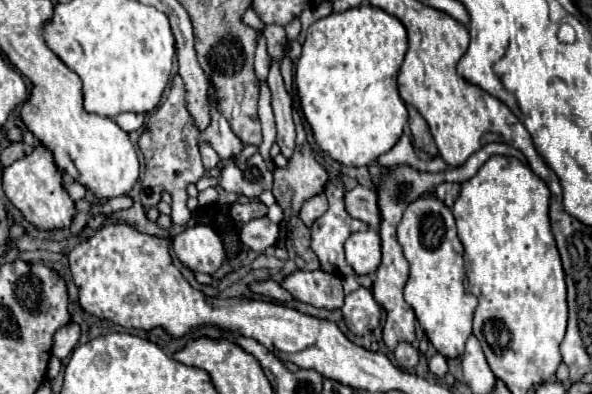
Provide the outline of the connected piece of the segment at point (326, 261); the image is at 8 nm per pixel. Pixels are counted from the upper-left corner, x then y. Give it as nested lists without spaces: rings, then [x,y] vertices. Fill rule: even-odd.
[[[335,179],[335,181],[331,181],[331,183],[327,185],[325,195],[327,195],[327,199],[329,199],[329,209],[327,209],[325,215],[321,215],[321,217],[311,225],[311,249],[313,249],[315,255],[319,257],[319,263],[321,263],[321,269],[323,269],[323,271],[329,271],[329,273],[333,273],[333,275],[353,275],[363,287],[371,287],[369,277],[357,275],[357,273],[347,265],[347,261],[345,261],[345,253],[343,253],[343,243],[345,243],[345,239],[347,239],[351,233],[355,233],[355,231],[367,231],[369,225],[363,223],[363,221],[359,221],[359,219],[353,219],[353,217],[345,211],[345,207],[343,207],[343,193],[345,193],[345,191],[343,191],[343,183],[341,183],[339,179]]]

